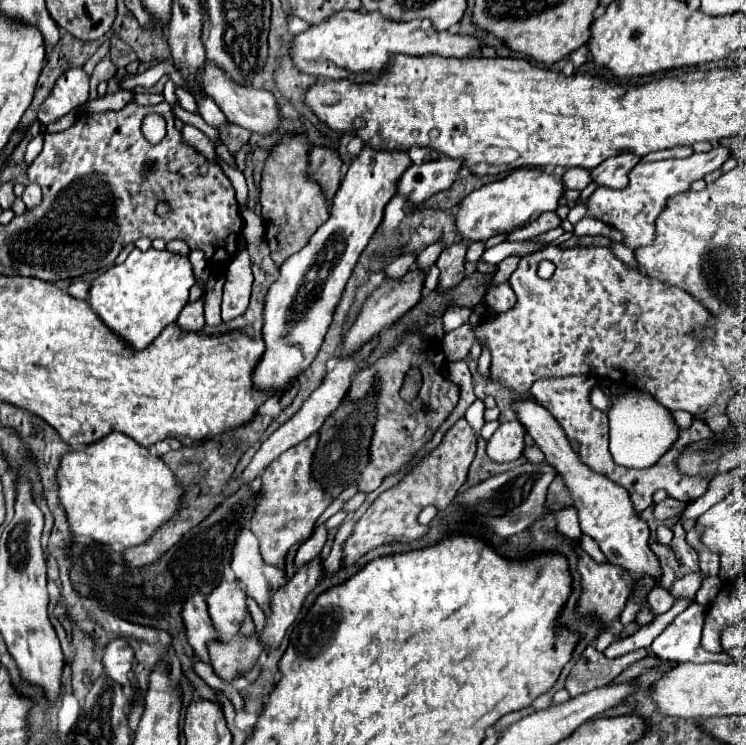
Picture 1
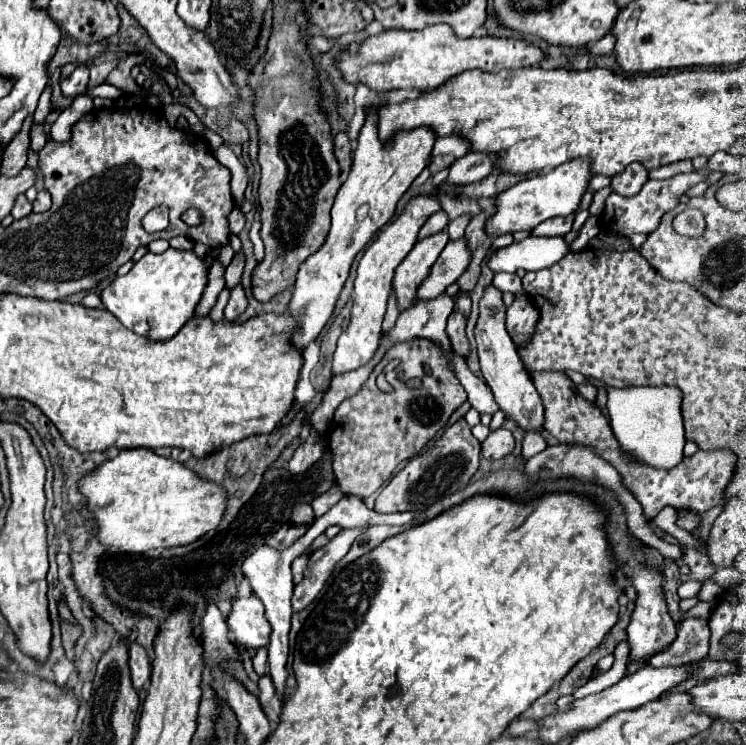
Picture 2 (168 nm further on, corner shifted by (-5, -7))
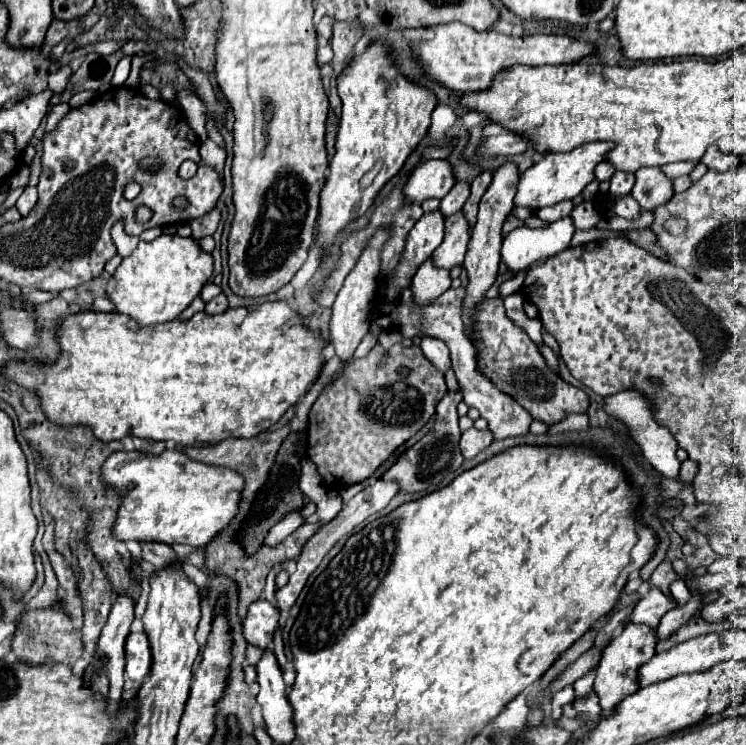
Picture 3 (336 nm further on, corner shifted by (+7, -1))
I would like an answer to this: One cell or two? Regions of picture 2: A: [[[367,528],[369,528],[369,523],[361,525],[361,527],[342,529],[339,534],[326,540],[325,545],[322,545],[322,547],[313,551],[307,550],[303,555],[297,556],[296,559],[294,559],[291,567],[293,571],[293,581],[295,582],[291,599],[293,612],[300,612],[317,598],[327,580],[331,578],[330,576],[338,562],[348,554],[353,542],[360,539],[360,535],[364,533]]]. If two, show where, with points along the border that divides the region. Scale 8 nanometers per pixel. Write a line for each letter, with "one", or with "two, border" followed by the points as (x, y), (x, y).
A: two, border (311, 551), (306, 561), (303, 578), (295, 585)

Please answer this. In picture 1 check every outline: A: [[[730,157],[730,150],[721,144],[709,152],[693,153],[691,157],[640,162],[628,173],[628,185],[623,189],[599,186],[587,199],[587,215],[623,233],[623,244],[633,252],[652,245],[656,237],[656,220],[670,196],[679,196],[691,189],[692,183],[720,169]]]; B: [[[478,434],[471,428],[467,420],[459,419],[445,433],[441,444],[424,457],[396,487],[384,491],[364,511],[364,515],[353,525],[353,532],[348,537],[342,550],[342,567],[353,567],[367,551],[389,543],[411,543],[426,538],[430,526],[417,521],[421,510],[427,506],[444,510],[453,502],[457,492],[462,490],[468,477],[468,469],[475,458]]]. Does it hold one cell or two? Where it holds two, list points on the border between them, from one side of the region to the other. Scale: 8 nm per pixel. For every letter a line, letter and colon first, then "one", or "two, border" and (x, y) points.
A: one
B: one

